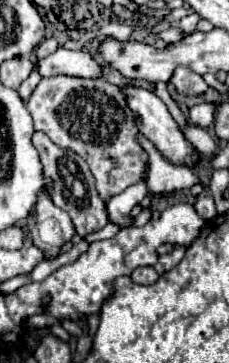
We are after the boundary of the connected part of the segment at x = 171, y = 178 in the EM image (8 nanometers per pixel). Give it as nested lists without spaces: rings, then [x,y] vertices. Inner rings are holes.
[[[138,136],[138,138],[140,138],[140,144],[144,146],[144,150],[148,150],[148,156],[150,156],[150,172],[148,172],[146,184],[148,184],[148,190],[152,194],[192,188],[198,182],[198,176],[190,168],[164,162],[164,158],[152,146],[152,142],[148,142],[144,136]]]

